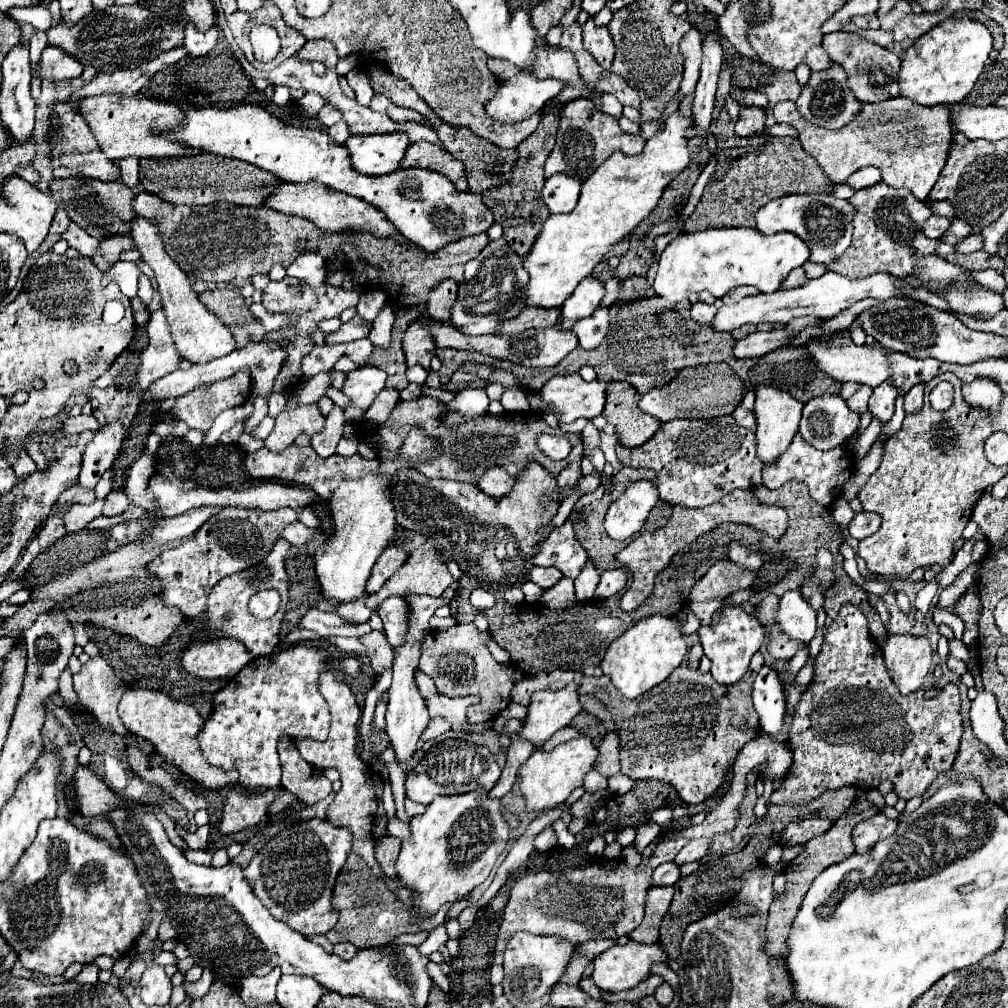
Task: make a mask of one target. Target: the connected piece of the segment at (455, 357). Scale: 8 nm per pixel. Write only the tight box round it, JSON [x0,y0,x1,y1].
[435,349,503,383]

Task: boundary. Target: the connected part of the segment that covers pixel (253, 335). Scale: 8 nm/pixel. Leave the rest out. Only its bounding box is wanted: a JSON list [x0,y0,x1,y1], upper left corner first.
[199,291,265,349]

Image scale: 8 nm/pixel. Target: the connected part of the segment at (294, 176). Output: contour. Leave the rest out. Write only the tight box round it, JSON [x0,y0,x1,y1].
[171,105,493,253]

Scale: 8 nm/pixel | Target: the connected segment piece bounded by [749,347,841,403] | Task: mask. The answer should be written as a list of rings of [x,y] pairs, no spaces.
[[[781,347],[759,357],[759,363],[749,371],[749,379],[753,383],[751,391],[757,391],[759,385],[775,385],[781,389],[789,389],[789,393],[801,403],[807,403],[809,399],[825,393],[839,393],[841,389],[841,383],[825,377],[811,361],[805,359],[805,351],[801,347]]]

